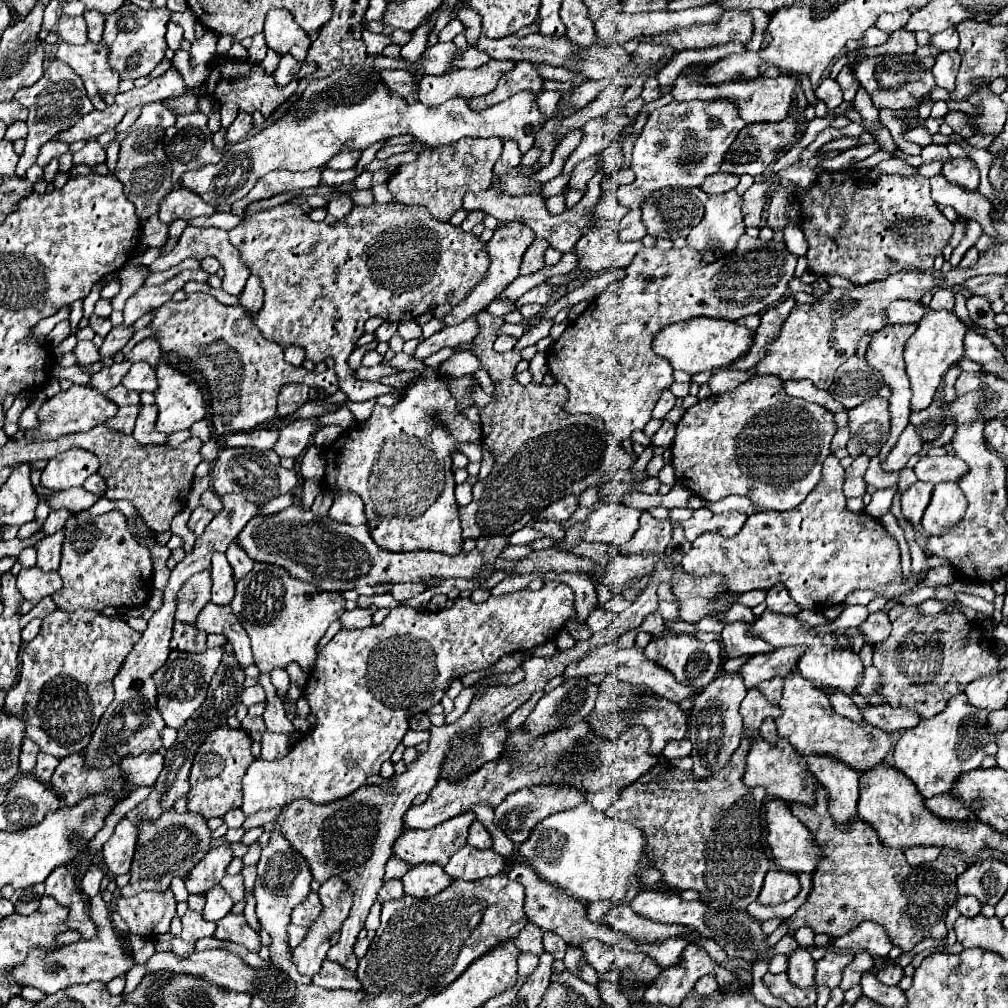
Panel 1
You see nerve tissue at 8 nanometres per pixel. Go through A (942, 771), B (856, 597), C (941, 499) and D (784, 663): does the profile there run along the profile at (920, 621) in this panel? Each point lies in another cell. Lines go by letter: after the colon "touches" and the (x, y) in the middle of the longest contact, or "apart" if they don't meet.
A: touches (943, 709)
B: apart
C: apart
D: apart

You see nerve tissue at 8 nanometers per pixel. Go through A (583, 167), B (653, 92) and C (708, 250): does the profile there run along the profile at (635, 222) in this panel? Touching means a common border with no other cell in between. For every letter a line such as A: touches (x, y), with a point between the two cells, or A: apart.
A: apart
B: apart
C: apart

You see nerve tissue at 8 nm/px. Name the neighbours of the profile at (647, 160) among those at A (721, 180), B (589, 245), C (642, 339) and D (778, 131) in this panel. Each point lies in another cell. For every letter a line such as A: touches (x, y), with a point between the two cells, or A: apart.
A: touches (706, 177)
B: apart
C: apart
D: touches (728, 147)

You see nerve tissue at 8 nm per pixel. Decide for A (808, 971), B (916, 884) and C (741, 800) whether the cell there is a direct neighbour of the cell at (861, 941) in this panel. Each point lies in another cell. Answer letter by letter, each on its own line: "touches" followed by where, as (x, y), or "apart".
A: apart
B: touches (873, 922)
C: apart

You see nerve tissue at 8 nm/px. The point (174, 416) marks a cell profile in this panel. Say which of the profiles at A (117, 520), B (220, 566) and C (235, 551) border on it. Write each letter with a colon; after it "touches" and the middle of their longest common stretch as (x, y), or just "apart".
A: apart
B: apart
C: apart

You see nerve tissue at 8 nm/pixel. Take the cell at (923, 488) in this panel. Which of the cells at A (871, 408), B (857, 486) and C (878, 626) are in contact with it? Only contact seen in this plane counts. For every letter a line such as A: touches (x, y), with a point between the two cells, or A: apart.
A: apart
B: apart
C: apart

